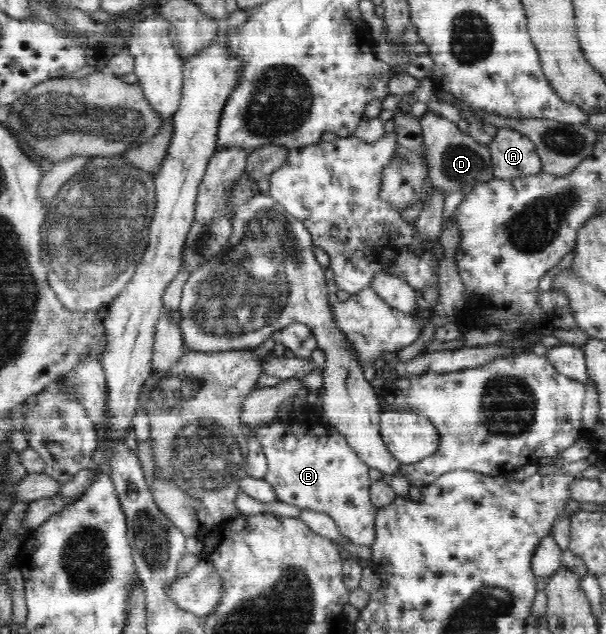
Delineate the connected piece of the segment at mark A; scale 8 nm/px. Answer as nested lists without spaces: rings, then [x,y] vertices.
[[[499,128],[489,145],[494,179],[525,178],[542,173],[542,162],[534,143],[517,130]]]

